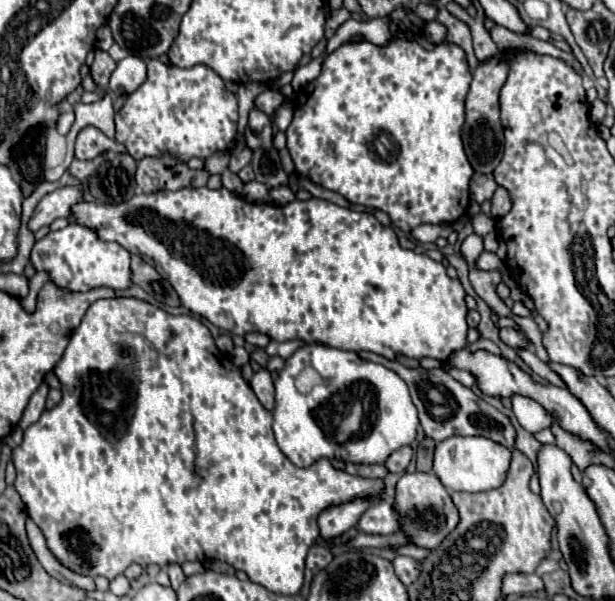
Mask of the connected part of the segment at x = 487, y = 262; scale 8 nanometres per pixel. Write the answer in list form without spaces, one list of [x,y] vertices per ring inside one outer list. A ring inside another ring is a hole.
[[[483,250],[483,252],[479,254],[479,258],[475,260],[475,268],[477,268],[477,270],[495,270],[495,268],[499,268],[499,266],[501,266],[501,260],[497,258],[497,254],[487,252],[487,250]]]

